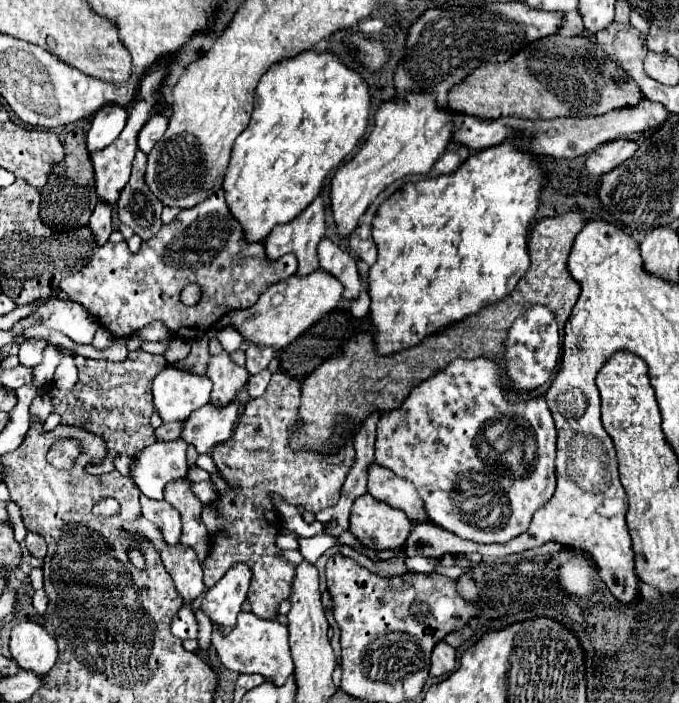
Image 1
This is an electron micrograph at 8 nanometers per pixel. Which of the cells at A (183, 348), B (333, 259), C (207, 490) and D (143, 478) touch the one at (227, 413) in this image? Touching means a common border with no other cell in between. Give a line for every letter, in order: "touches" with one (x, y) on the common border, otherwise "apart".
A: apart
B: apart
C: apart
D: touches (184, 440)

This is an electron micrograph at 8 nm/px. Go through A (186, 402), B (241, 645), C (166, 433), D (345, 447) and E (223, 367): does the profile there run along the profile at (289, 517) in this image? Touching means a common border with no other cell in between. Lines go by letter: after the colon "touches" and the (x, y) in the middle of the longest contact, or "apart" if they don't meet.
A: apart
B: apart
C: apart
D: touches (274, 505)
E: apart

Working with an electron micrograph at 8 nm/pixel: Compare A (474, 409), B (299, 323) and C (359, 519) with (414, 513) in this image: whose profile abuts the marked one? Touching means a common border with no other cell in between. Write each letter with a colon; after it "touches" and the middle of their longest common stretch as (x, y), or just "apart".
A: touches (407, 481)
B: apart
C: touches (391, 506)

